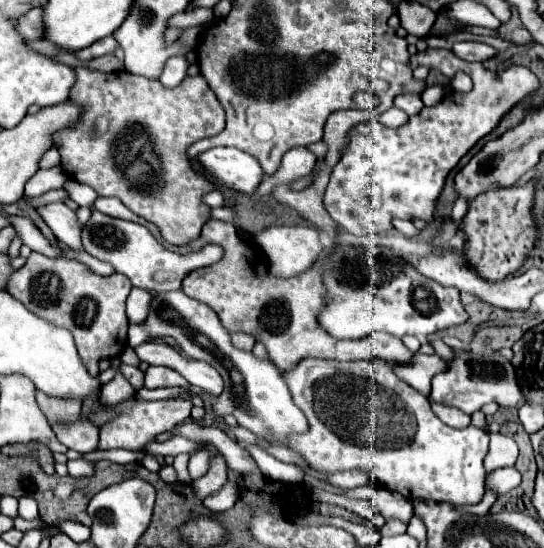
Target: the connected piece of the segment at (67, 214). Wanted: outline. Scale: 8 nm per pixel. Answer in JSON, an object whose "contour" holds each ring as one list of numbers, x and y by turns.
{"contour":[[48,203,42,207,36,207,36,211,40,213,40,217,44,219,44,223,52,229,52,233,56,235,56,239,64,245,68,245,74,251,82,249,80,243,80,225,76,221,76,213,72,209,68,209,64,203]]}

